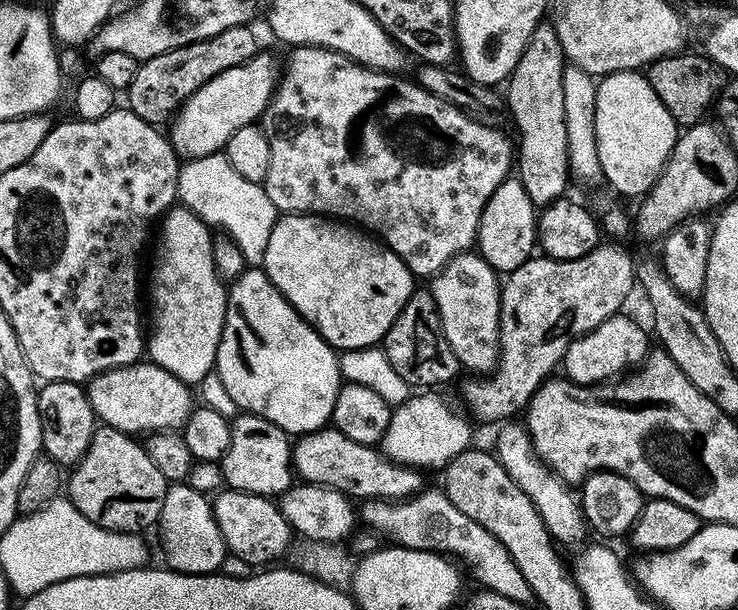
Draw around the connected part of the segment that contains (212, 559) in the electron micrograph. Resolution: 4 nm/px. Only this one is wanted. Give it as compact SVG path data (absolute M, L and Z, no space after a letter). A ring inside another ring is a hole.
M172 486L169 487L168 493L166 494L166 502L162 502L162 514L160 515L158 521L158 529L160 528L160 544L164 547L164 556L168 561L166 561L167 567L173 572L186 572L190 576L202 576L205 574L212 574L217 571L216 568L216 544L218 548L218 541L220 540L220 531L218 530L218 522L214 518L212 513L212 505L210 503L209 497L204 497L202 493L195 492L192 488L184 488L188 486Z

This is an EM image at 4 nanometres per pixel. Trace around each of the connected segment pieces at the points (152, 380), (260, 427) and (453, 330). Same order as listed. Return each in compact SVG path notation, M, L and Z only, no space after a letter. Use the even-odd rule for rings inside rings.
M137 362L106 370L87 381L86 391L97 421L105 428L129 434L175 432L183 429L194 407L193 389L170 370L151 362Z
M252 412L240 414L237 420L231 421L232 433L230 434L230 446L226 450L224 457L218 461L218 468L224 475L225 485L239 492L249 492L269 498L279 497L281 493L287 491L294 484L294 469L292 467L292 445L289 433L284 432L274 422L266 418L256 416Z
M469 250L454 257L440 272L436 273L430 282L430 291L438 306L442 318L443 333L454 350L461 367L474 371L474 374L490 374L499 367L500 346L500 290L501 283L498 274L475 251Z

